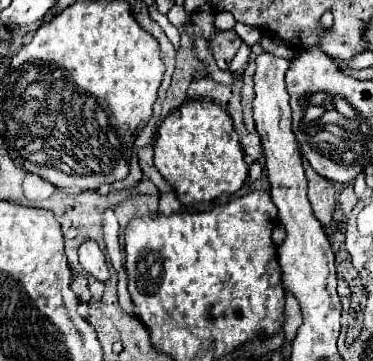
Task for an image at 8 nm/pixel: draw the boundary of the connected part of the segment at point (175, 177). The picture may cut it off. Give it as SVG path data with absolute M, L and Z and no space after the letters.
M189 100L175 108L159 126L153 164L175 190L183 206L211 202L221 194L235 194L247 180L247 164L233 122L221 106L209 100Z

